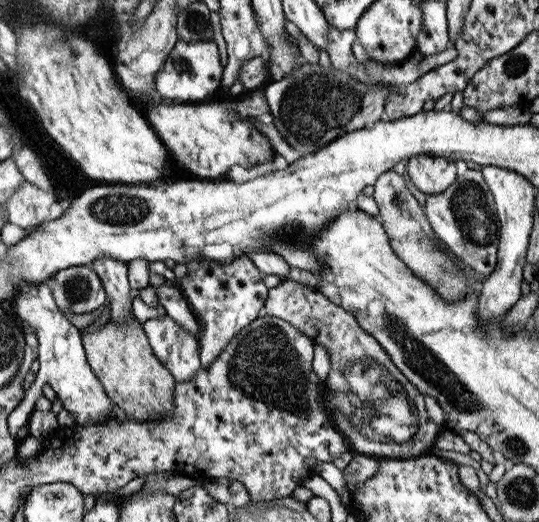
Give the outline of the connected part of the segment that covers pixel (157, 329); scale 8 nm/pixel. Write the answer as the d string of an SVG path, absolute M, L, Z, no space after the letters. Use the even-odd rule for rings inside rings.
M164 315L143 323L153 353L178 382L188 382L200 369L199 339L186 332L173 318Z

